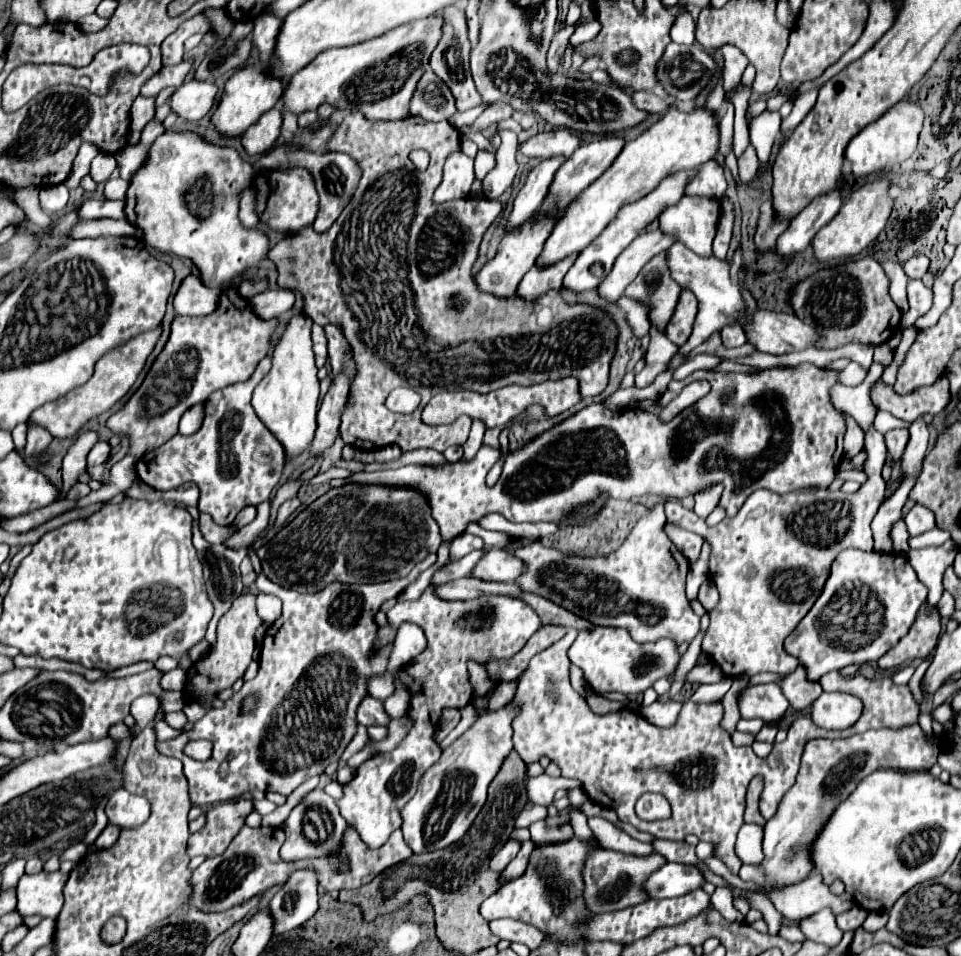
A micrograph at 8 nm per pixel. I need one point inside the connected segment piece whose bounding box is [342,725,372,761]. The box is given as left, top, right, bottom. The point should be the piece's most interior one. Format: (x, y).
(362, 739)

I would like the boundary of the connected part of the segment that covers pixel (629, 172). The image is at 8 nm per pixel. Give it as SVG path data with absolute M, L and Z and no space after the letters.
M704 107L696 109L694 113L668 109L668 113L646 133L624 145L602 179L596 179L586 191L578 195L578 199L574 199L574 203L570 203L570 207L566 207L564 215L558 219L550 237L546 239L544 249L536 259L536 267L544 269L572 253L580 253L616 217L620 207L642 199L668 175L694 169L698 163L706 163L710 159L716 159L719 164L725 162L725 157L718 153L718 119Z

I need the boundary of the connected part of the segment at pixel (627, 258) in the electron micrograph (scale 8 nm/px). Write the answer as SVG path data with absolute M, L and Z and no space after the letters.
M646 231L640 233L614 261L612 271L606 275L606 279L598 285L598 295L614 303L624 295L624 289L636 279L640 269L658 253L666 251L676 239L662 233L662 231Z

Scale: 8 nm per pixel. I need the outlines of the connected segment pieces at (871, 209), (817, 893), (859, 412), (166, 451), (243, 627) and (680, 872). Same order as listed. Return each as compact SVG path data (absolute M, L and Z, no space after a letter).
M880 179L874 183L866 183L858 191L854 191L848 201L840 207L838 215L822 227L816 237L812 239L814 257L818 261L830 261L830 259L848 259L864 251L884 229L888 217L892 211L892 197L888 195L888 181Z
M812 873L802 883L786 889L772 889L770 899L774 907L790 921L800 921L824 907L832 907L836 913L844 913L854 907L854 897L850 897L850 893L834 895L820 873Z
M873 362L866 379L860 385L856 385L856 387L836 385L830 393L832 403L846 415L854 417L854 421L858 421L862 425L862 429L868 429L870 423L874 421L876 405L870 399L870 387L881 377L883 370L880 363Z
M266 357L258 363L248 381L214 391L204 403L206 417L202 427L188 437L180 433L174 435L174 439L158 447L152 459L138 459L138 477L158 491L168 491L186 481L194 481L200 487L198 509L210 513L218 525L230 525L244 505L266 501L282 477L286 457L282 445L266 425L260 423L250 399L256 385L270 371L270 365L270 357Z
M247 592L236 597L232 607L220 617L218 621L218 635L216 635L216 645L208 649L208 653L198 659L186 675L186 695L188 699L214 699L220 691L228 689L234 685L238 677L244 675L246 667L252 661L254 653L254 631L262 621L256 615L256 596Z
M666 863L646 881L646 891L650 899L664 899L664 897L680 897L690 891L700 889L706 883L702 871L694 865L682 863Z

